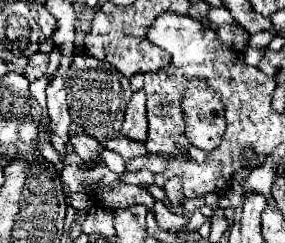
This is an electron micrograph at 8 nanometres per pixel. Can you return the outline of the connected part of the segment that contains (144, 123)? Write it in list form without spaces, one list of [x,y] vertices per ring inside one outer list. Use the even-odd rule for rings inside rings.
[[[136,91],[128,103],[128,109],[124,113],[124,123],[120,129],[122,137],[134,139],[134,141],[146,141],[148,135],[148,119],[146,119],[146,97],[144,91]]]

